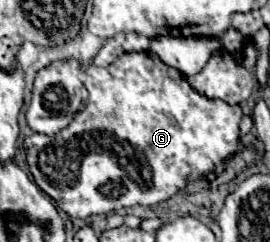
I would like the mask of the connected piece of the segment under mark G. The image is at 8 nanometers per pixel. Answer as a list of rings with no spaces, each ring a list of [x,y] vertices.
[[[151,51],[123,53],[107,67],[89,65],[83,73],[83,83],[89,91],[87,105],[83,111],[75,113],[65,129],[51,137],[33,133],[23,141],[35,183],[73,219],[107,215],[131,205],[167,201],[239,151],[241,107],[197,93],[183,73],[165,65]]]

